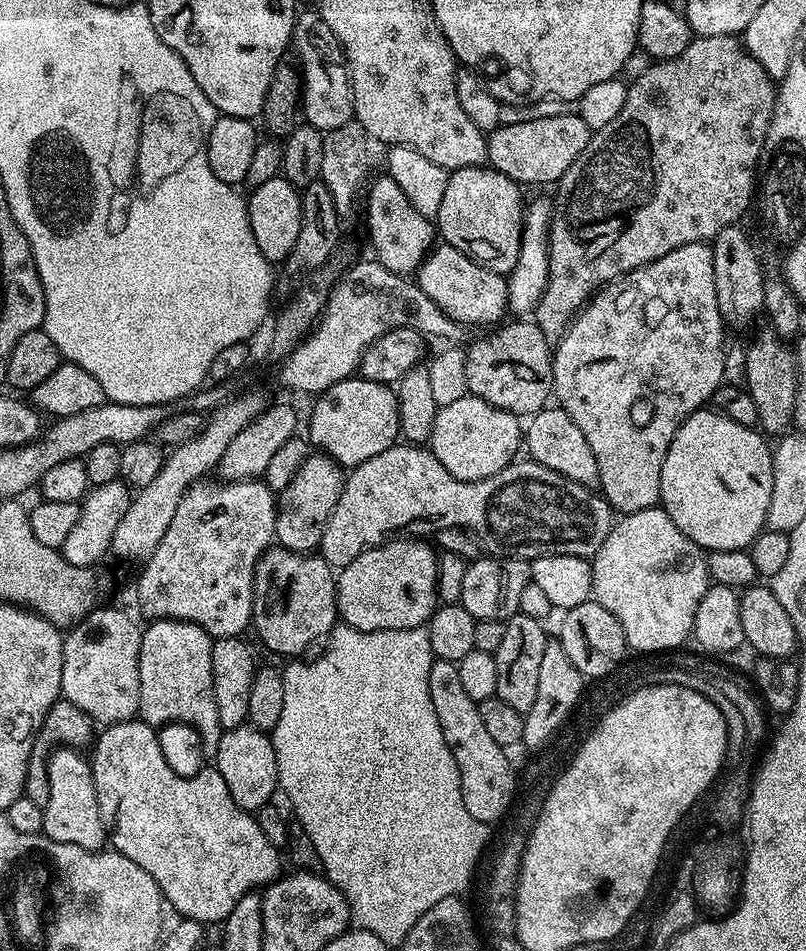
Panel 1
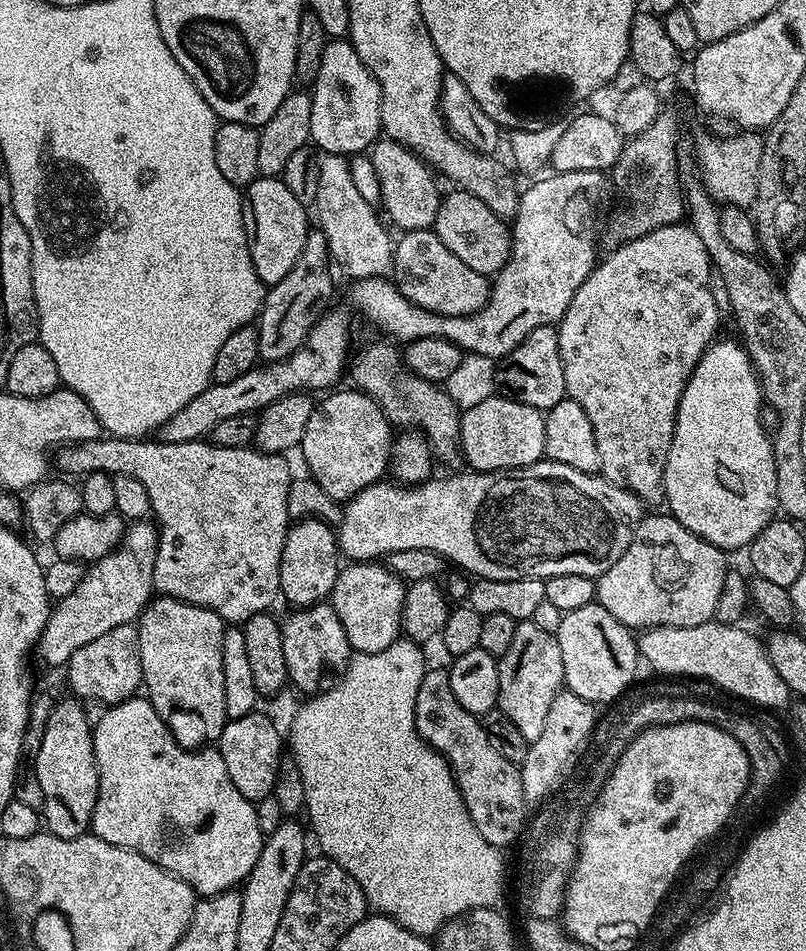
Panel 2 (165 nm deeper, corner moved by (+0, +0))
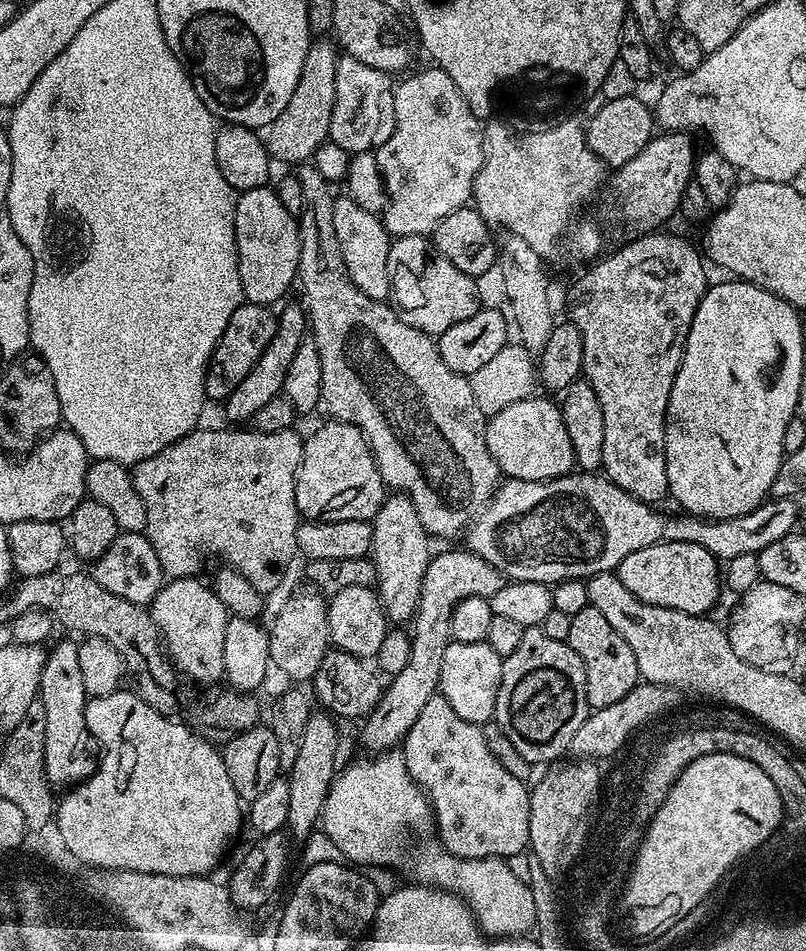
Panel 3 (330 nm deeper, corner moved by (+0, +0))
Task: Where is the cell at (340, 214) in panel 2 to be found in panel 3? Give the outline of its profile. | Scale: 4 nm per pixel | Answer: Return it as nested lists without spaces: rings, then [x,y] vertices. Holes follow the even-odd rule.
[[[344,194],[334,199],[334,234],[338,234],[338,246],[342,246],[342,258],[354,286],[358,286],[366,298],[387,301],[392,294],[392,277],[388,267],[392,240],[384,228],[383,219],[375,212],[362,210],[358,202]]]

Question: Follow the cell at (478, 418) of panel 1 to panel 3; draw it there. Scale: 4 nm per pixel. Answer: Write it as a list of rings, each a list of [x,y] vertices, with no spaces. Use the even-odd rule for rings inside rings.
[[[533,394],[522,402],[514,402],[514,406],[506,406],[506,410],[498,410],[498,414],[487,417],[484,437],[486,450],[490,450],[490,458],[494,458],[505,477],[514,480],[549,480],[567,476],[576,468],[574,446],[570,446],[570,437],[566,435],[566,422],[562,422],[560,406],[555,399],[543,400],[539,394]]]

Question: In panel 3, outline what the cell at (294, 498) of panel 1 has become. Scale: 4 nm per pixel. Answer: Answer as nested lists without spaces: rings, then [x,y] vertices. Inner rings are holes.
[[[315,590],[300,592],[292,596],[276,612],[276,621],[268,628],[270,661],[292,682],[311,681],[325,653],[330,650],[328,639],[328,600]]]

